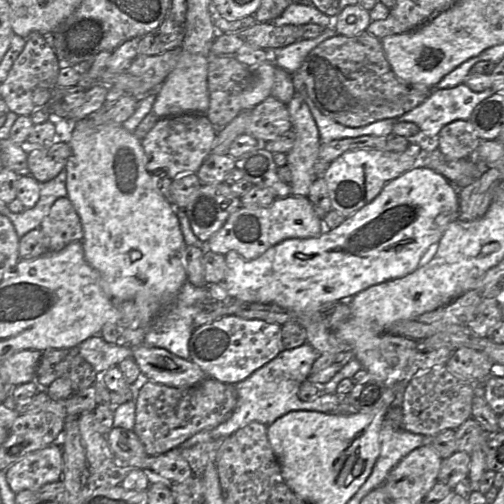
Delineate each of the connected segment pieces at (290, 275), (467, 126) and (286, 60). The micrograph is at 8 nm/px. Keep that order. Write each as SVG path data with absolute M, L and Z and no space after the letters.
M413 167L410 170L404 172L399 177L387 183L382 191L368 204L355 212L353 215L346 218L339 226L321 233L316 237L310 238L291 238L286 239L263 253L258 258L247 260L243 258L236 251L229 251L224 255L226 263L226 273L223 280L228 297L235 297L246 302L264 303L264 304L276 304L280 307L292 310L299 317L299 323L306 331L306 343L309 343L318 353L335 353L338 351L338 347L342 341L340 341L335 332L327 328L323 323L316 323L317 308L321 305L342 300L349 299L357 293L367 289L370 286L380 284L389 280L400 278L414 271L419 267L419 261L422 256L427 252L428 248L439 242L447 225L455 219L458 219L459 213L459 195L458 189L449 182L443 175L435 172L427 167Z
M456 120L447 125L445 125L438 134L438 148L439 150L448 158L458 160L463 158L473 157L475 155L475 150L479 146L481 141L488 141L480 139L475 130L473 125L469 120Z
M324 28L323 32L313 39L300 39L288 46L268 51L276 66L294 74L302 65L309 52L326 39L337 36L335 29Z

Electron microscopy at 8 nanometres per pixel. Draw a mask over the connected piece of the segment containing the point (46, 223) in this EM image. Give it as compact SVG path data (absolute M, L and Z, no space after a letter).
M67 197L54 202L39 228L49 240L49 251L60 251L68 244L83 239L80 218Z

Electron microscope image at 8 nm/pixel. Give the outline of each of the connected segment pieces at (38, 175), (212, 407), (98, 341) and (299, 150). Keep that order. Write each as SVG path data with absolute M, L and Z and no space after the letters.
M67 142L29 148L27 164L30 175L40 183L52 180L65 169L71 152L71 146Z
M206 378L195 386L177 388L144 379L134 387L136 412L133 431L148 456L166 453L194 434L217 427L231 416L237 405L235 384Z
M94 335L78 346L81 356L89 362L100 375L109 368L116 367L126 358L132 358L131 347L124 344L112 344Z
M295 93L287 104L296 139L286 154L291 170L290 194L306 196L312 182L317 178L314 166L319 160L321 140L317 124L302 97Z

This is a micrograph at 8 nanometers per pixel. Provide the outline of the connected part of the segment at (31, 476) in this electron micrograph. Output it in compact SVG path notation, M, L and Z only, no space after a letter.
M60 441L25 455L6 469L10 488L18 493L35 490L61 479L63 450Z

